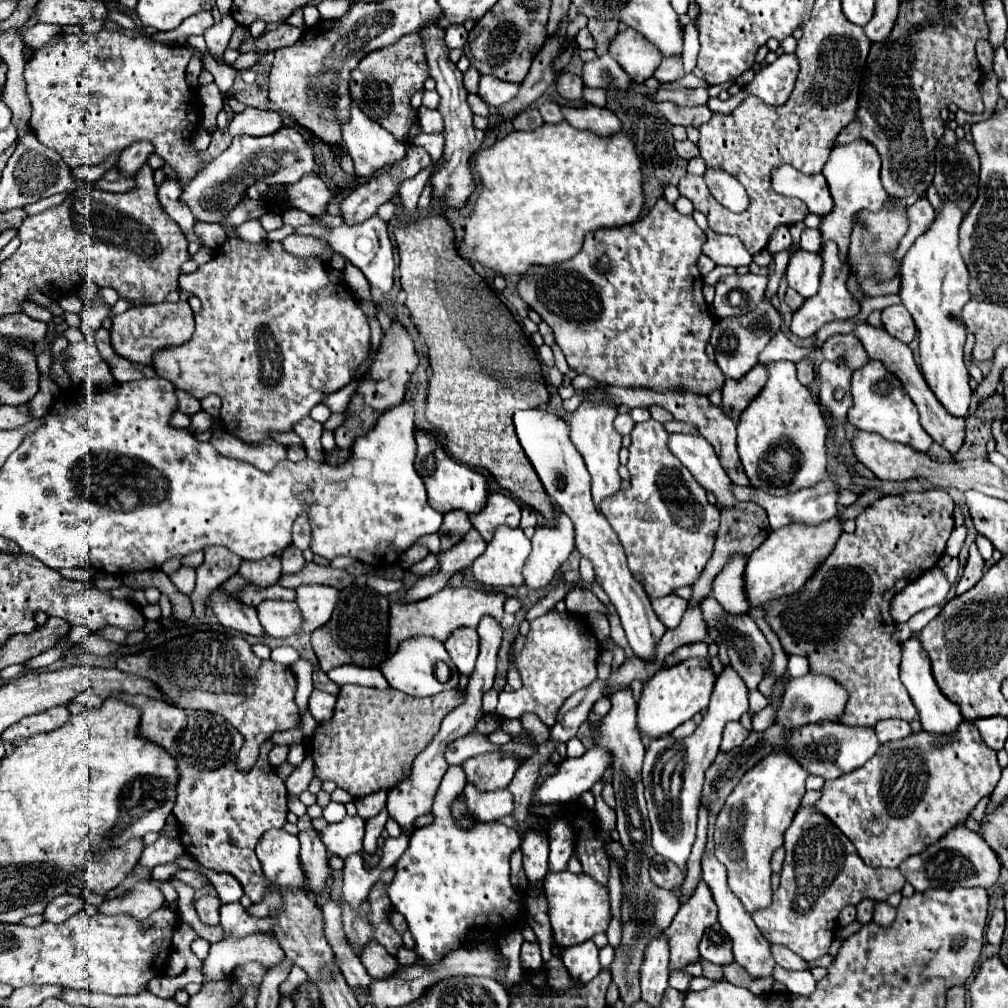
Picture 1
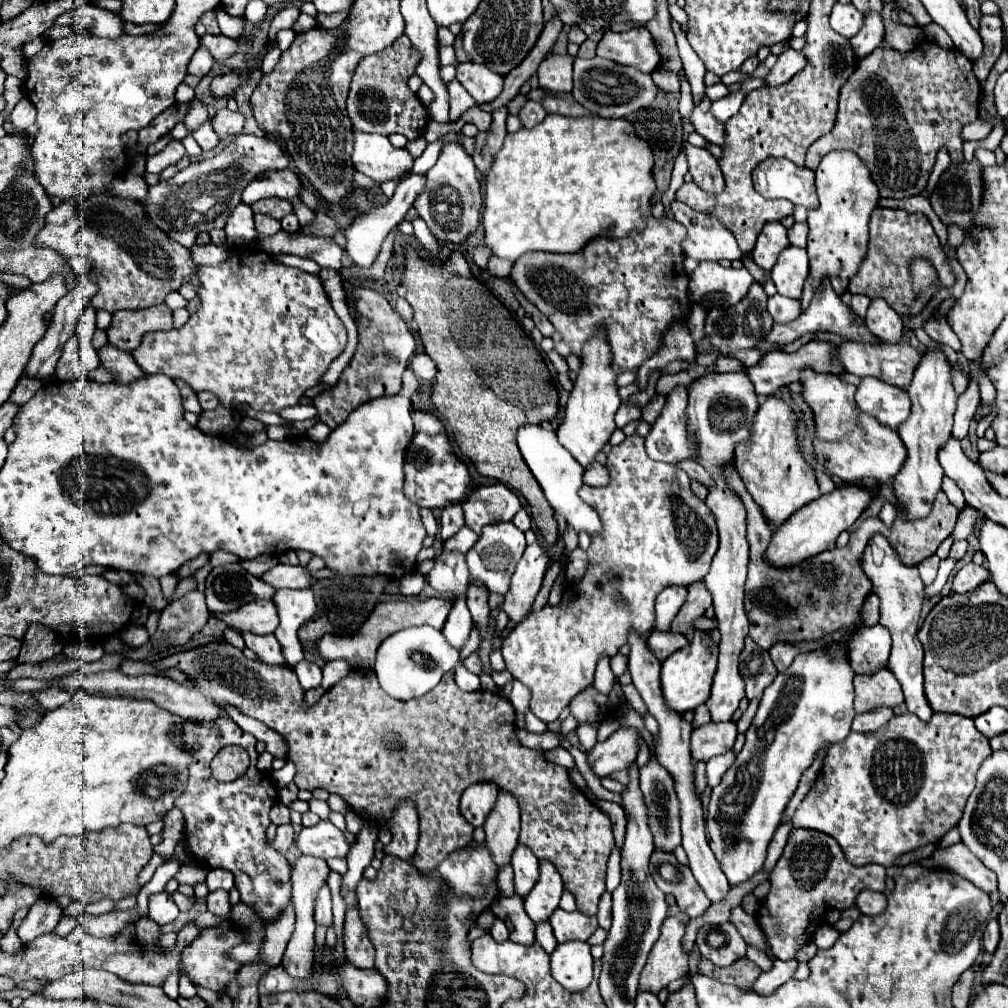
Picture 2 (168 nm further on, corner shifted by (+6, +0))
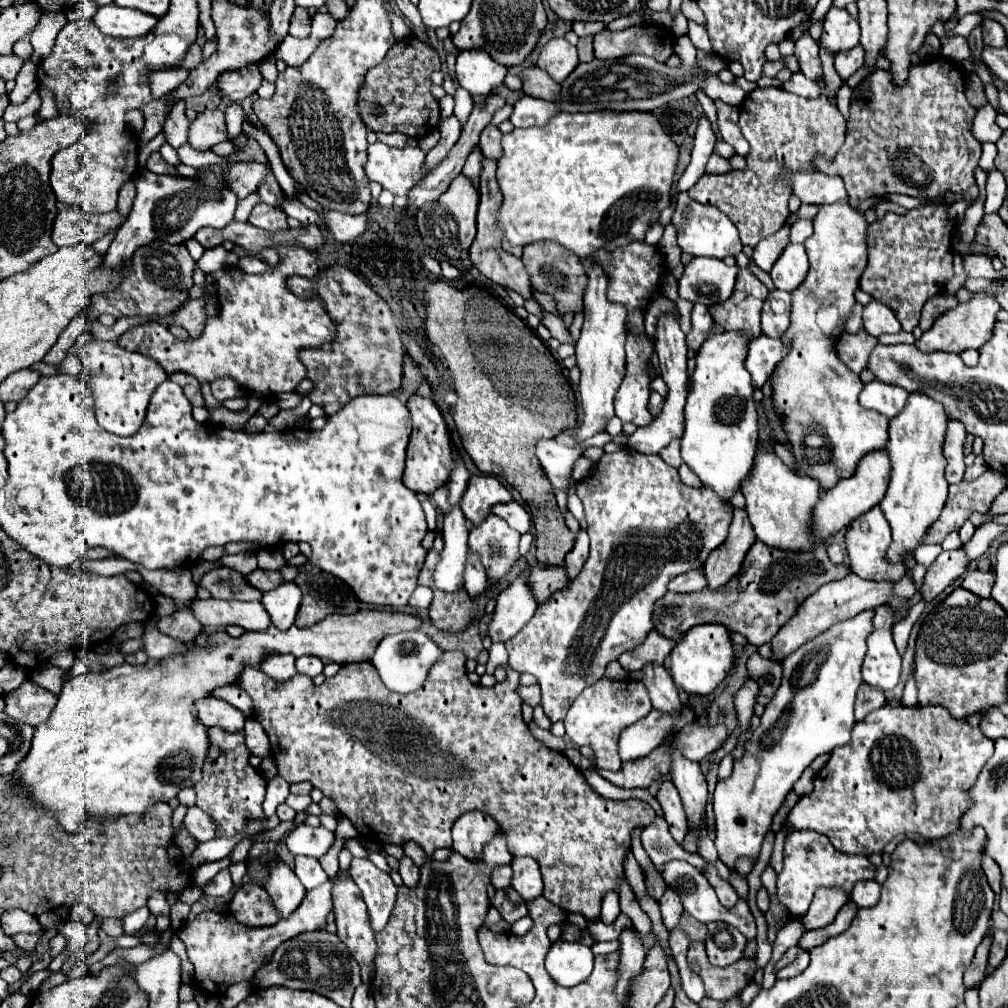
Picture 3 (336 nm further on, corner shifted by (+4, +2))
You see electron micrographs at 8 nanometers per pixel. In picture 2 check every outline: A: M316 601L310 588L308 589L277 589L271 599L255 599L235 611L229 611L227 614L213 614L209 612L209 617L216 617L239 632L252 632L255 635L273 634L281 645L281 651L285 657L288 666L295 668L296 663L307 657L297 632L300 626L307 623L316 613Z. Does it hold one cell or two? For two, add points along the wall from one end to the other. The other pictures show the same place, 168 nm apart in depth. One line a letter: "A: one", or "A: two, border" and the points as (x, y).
A: two, border (272, 598), (271, 601), (274, 604), (278, 618), (273, 634)

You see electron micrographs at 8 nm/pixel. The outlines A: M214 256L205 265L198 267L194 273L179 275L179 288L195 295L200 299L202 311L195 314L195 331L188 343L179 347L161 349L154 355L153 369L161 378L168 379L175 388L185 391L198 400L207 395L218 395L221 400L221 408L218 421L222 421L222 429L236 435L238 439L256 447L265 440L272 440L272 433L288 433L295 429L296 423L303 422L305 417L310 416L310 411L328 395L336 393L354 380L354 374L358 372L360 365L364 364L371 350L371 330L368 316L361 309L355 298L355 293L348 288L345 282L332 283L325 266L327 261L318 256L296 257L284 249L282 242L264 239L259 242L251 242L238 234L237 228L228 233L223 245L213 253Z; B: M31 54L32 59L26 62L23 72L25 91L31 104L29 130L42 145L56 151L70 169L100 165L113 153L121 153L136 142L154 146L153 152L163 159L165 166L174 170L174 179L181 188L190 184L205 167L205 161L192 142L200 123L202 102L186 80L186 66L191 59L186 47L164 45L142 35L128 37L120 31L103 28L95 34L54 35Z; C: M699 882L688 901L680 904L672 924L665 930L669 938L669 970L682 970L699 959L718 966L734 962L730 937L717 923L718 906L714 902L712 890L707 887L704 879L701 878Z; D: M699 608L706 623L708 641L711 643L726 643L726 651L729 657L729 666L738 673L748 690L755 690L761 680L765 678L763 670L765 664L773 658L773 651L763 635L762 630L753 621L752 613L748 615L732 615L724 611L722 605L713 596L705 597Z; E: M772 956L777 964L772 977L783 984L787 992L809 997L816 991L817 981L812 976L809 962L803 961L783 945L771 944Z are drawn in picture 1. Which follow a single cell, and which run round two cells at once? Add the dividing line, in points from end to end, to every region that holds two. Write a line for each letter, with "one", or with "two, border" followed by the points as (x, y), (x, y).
A: one
B: one
C: two, border (716, 923), (714, 922), (708, 926), (699, 940), (698, 953), (700, 958)
D: one
E: two, border (777, 966), (782, 966), (787, 970), (809, 969)

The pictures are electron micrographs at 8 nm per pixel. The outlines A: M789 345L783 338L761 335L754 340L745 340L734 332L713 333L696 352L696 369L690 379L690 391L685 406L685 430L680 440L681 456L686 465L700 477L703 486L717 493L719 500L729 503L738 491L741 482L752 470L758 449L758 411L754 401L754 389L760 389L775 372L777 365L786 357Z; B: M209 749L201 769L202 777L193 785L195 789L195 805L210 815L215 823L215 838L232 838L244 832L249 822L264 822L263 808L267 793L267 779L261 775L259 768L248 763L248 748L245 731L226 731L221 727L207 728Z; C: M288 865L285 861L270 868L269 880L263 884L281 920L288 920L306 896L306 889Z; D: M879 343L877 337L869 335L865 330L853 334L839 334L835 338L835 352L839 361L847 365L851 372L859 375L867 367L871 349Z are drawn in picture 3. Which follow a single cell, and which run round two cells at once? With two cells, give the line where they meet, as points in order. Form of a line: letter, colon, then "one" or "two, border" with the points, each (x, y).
A: two, border (749, 340), (744, 365), (749, 372), (754, 388)
B: one
C: one
D: one

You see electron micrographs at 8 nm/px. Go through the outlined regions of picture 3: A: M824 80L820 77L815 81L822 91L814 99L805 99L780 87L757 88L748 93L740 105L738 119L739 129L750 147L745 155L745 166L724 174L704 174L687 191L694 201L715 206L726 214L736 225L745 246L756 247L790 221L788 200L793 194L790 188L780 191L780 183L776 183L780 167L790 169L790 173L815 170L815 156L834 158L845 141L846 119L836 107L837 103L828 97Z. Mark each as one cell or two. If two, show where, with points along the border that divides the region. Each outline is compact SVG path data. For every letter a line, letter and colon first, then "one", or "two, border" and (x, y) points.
A: one

